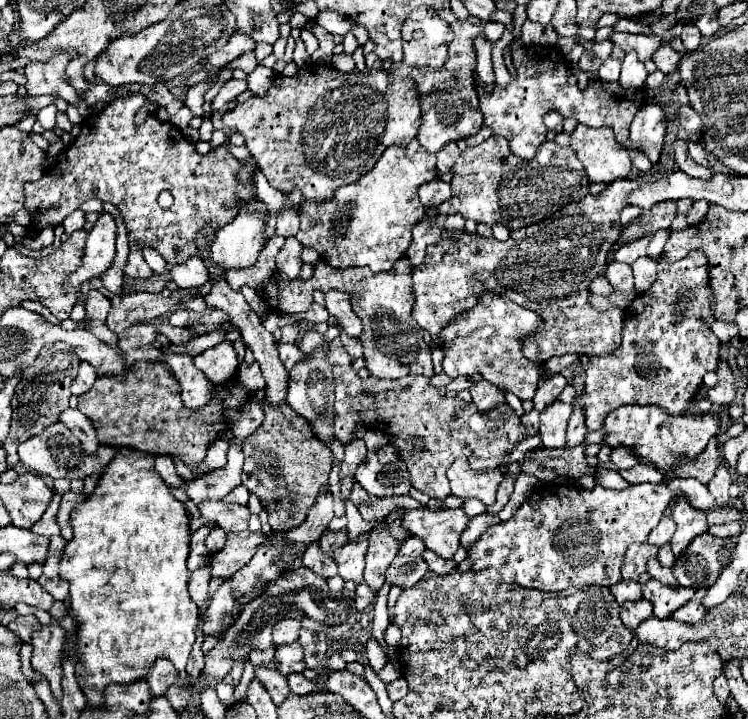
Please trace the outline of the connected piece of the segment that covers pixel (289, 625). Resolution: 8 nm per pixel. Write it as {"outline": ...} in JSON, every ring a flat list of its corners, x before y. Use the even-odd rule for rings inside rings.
{"outline":[[286,619,286,621,278,621,274,625,274,645,288,645,294,643,298,639,298,631,302,625,298,625,298,621]]}

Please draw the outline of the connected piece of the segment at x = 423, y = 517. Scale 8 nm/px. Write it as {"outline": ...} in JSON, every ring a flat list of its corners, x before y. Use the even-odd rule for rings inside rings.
{"outline":[[400,509,400,521,410,533,420,537,424,545,444,559,452,559,460,546,460,536,469,518,462,509]]}

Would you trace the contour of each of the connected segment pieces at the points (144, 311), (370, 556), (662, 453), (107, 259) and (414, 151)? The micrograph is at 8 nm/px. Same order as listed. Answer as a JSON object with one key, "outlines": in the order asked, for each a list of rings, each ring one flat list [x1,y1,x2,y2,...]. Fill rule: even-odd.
{"outlines":[[[210,281,200,289,178,289,178,293,172,299,166,299,160,293,110,293,108,299,112,301,112,309,106,317,106,325,110,331,120,335,124,329,136,323,152,321,154,317,160,317,164,313,170,313,176,309,176,305,182,301,184,295,192,295,198,291,200,295,206,295,210,291]],[[376,527,372,533,374,537,370,539,370,549,366,553,364,579,372,589,378,591,384,585,386,569,390,567,390,561,396,557,402,543,392,539,388,527]],[[624,405,614,409,604,419,602,445,616,449,628,447,638,459,654,463,662,471,670,471,682,457,694,459,704,451,708,441,720,433,720,419,716,415,670,415,658,405]],[[102,213,100,219,94,223,90,237,86,241,84,263,68,277,66,287,78,287,84,281,90,281,92,277,110,269,116,253,114,239,116,239,116,219,110,213]],[[414,139,408,147,388,147,370,173,354,183,340,185,332,199,302,201,300,229,296,239,312,247,332,267,370,267,388,271,402,257,412,241,412,229,426,211,418,199,418,187,438,177,436,155,426,153],[396,175,396,181,390,177],[332,239,336,241,330,241]]]}

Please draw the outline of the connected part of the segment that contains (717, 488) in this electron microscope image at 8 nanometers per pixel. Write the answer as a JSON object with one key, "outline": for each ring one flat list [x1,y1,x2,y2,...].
{"outline":[[720,465,718,469,716,469,716,475,714,475,714,479,708,483,708,489,710,489,710,493,716,497,716,503,720,505,720,507,724,507,726,503,728,503,728,487,730,487,730,483,732,483,732,475,730,475,730,469,728,467,724,467,724,465]]}

